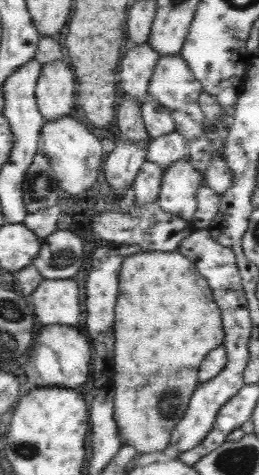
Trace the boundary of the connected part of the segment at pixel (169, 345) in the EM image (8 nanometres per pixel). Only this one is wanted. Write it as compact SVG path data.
M176 250L174 251L146 251L146 253L134 253L122 259L120 271L118 271L118 299L114 307L114 421L118 428L119 438L122 444L131 445L138 453L152 453L152 451L161 451L169 442L172 428L182 419L183 413L187 408L188 400L199 383L196 379L196 371L204 355L223 342L223 331L221 325L220 313L217 307L212 305L212 301L206 301L200 297L202 293L208 295L206 281L194 271L192 263L184 259Z

